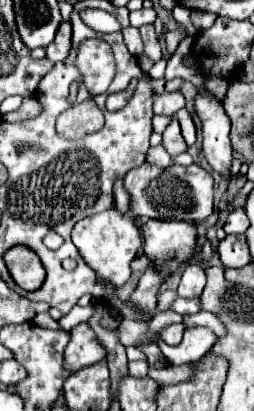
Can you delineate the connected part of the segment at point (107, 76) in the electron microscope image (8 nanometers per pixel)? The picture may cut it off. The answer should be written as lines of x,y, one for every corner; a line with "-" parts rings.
104,40
82,42
78,48
76,66
84,74
84,84
94,96
108,90
116,72
112,50

